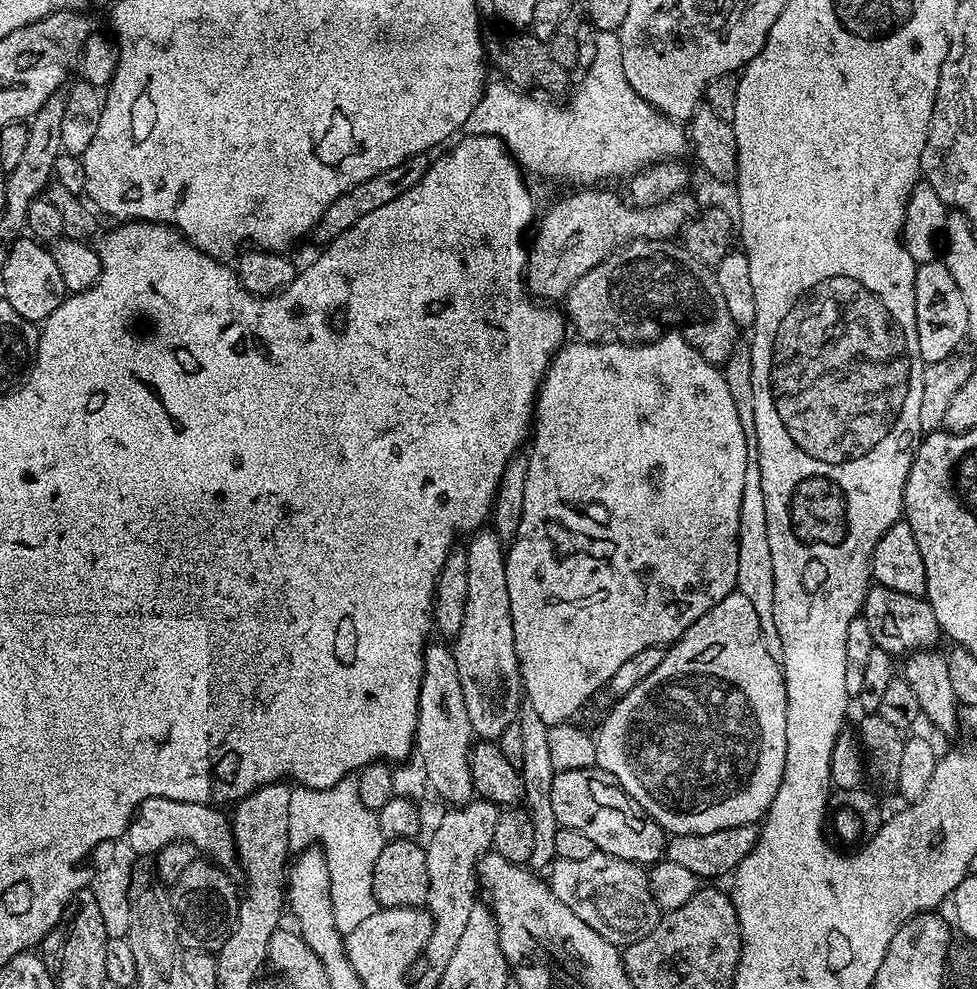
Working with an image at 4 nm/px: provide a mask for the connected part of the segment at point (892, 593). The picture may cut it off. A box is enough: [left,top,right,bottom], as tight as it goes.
[862,583,942,654]

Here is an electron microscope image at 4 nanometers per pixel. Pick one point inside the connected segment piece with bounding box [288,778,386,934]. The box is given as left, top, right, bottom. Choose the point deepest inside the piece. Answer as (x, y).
(334, 819)

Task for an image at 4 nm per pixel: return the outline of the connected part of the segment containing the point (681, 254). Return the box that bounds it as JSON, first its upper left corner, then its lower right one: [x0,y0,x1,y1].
[566,240,738,366]

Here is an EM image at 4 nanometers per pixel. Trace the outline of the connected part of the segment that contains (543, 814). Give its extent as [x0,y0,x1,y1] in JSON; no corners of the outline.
[518,710,558,874]

